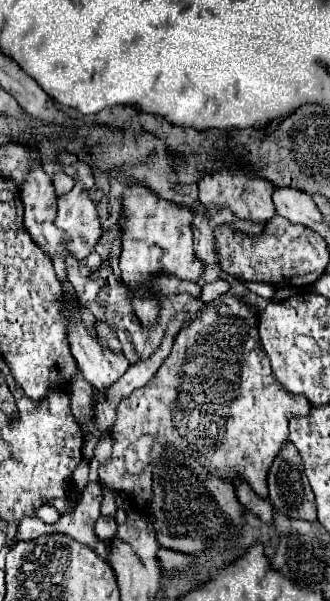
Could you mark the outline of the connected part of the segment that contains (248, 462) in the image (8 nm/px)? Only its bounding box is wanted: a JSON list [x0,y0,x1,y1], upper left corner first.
[99,290,311,510]

